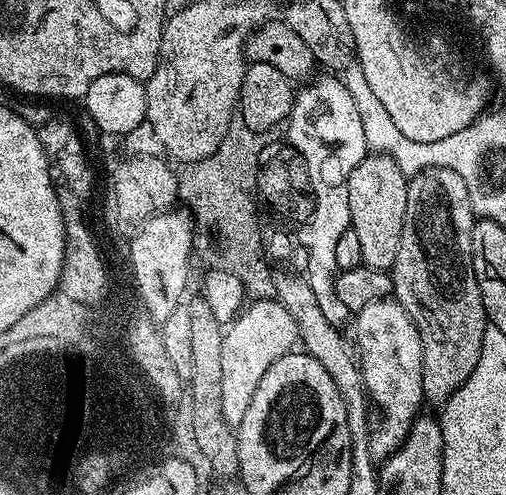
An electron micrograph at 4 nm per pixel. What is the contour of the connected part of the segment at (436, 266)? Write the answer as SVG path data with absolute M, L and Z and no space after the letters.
M429 168L423 172L417 172L409 181L410 189L408 190L408 206L406 207L406 217L404 218L404 234L400 234L400 254L396 254L396 262L392 269L394 277L393 299L399 302L404 311L410 316L411 321L415 324L416 330L419 331L420 342L423 348L423 374L422 374L422 395L427 405L435 404L441 406L445 404L464 382L476 370L476 362L480 362L480 350L484 342L484 330L488 327L484 302L480 294L480 286L476 282L474 273L474 263L472 262L472 230L474 229L475 214L474 207L470 205L468 198L468 186L464 186L464 178L456 174L456 170L447 168Z

